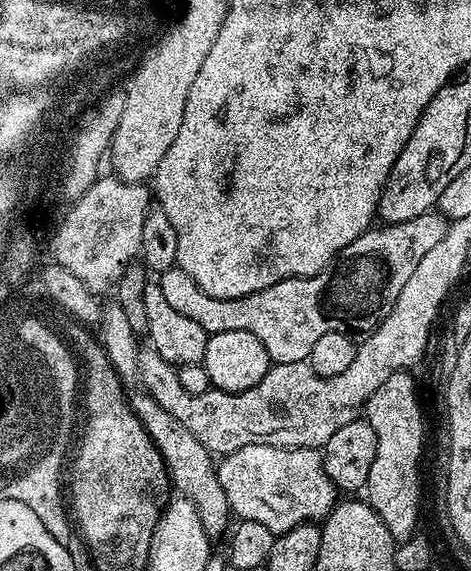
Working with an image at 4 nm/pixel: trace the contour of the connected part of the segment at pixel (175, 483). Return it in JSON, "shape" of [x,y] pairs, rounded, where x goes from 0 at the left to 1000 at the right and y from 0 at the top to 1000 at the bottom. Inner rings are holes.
{"shape":[[[244,520],[229,525],[231,531],[223,529],[212,539],[208,560],[208,574],[212,573],[208,592],[217,611],[225,625],[234,625],[234,639],[242,639],[242,653],[251,653],[259,667],[276,716],[285,716],[293,737],[301,737],[310,758],[338,786],[348,814],[357,820],[363,851],[372,858],[376,853],[382,858],[376,862],[389,872],[401,874],[412,891],[420,891],[429,926],[437,926],[444,946],[459,947],[476,928],[476,935],[486,928],[488,890],[480,877],[480,863],[463,842],[454,799],[448,790],[433,785],[429,772],[420,772],[420,765],[412,765],[412,758],[403,758],[403,751],[395,751],[395,744],[386,744],[386,737],[372,736],[361,723],[352,723],[352,716],[344,716],[344,709],[335,709],[335,702],[327,702],[327,695],[318,695],[318,688],[301,674],[301,660],[293,646],[297,630],[297,608],[289,604],[293,588],[276,573],[253,527]]]}

